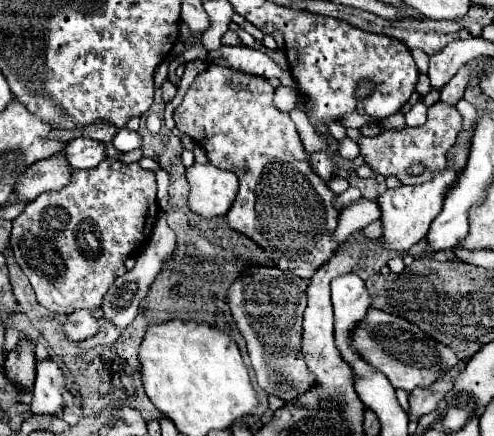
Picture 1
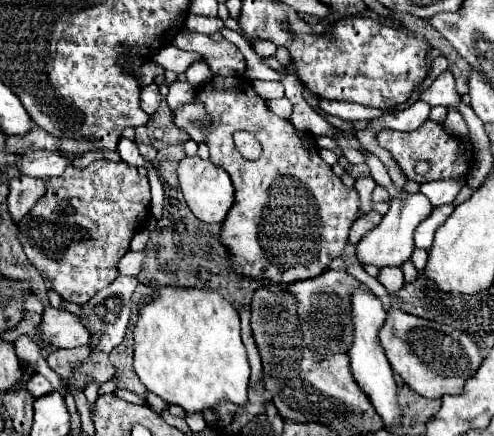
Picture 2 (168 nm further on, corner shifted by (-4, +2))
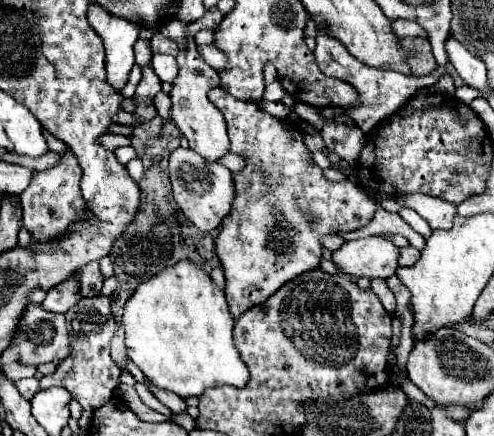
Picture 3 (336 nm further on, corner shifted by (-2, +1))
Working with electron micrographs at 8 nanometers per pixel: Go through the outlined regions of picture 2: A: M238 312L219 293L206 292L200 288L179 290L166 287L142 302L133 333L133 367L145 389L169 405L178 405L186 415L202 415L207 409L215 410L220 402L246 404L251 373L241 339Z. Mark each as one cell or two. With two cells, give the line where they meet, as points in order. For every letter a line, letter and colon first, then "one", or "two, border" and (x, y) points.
A: one

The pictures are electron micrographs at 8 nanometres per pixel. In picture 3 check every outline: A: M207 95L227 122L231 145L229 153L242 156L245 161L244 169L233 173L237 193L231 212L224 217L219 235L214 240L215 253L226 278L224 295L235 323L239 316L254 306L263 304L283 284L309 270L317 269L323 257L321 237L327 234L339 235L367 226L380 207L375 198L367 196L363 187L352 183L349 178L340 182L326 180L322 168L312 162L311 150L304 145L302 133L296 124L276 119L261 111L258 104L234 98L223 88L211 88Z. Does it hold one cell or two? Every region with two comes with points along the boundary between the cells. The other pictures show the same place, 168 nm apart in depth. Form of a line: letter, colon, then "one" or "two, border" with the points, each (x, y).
A: one

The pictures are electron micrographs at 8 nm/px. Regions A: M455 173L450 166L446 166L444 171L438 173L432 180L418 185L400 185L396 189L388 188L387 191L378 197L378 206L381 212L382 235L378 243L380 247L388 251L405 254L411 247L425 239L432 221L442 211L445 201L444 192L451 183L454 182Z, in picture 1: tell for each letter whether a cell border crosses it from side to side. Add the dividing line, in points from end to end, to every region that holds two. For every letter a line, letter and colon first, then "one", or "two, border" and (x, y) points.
A: one

